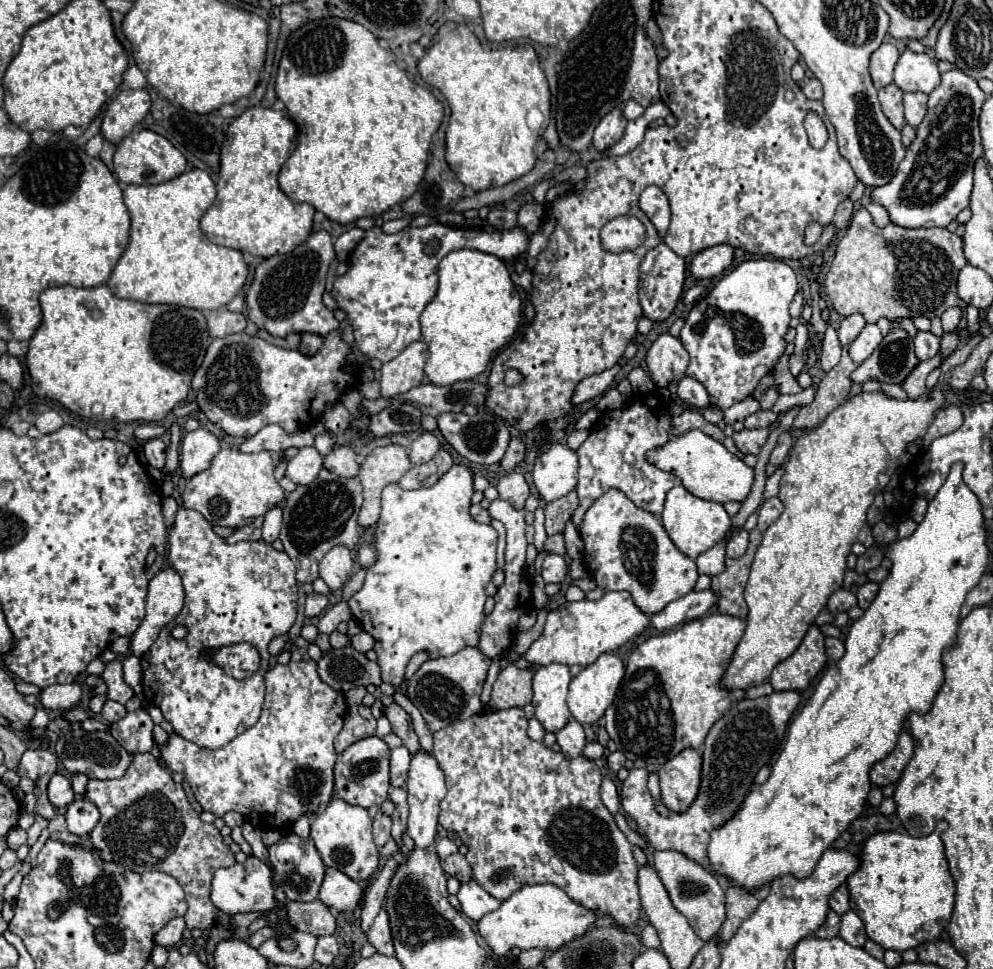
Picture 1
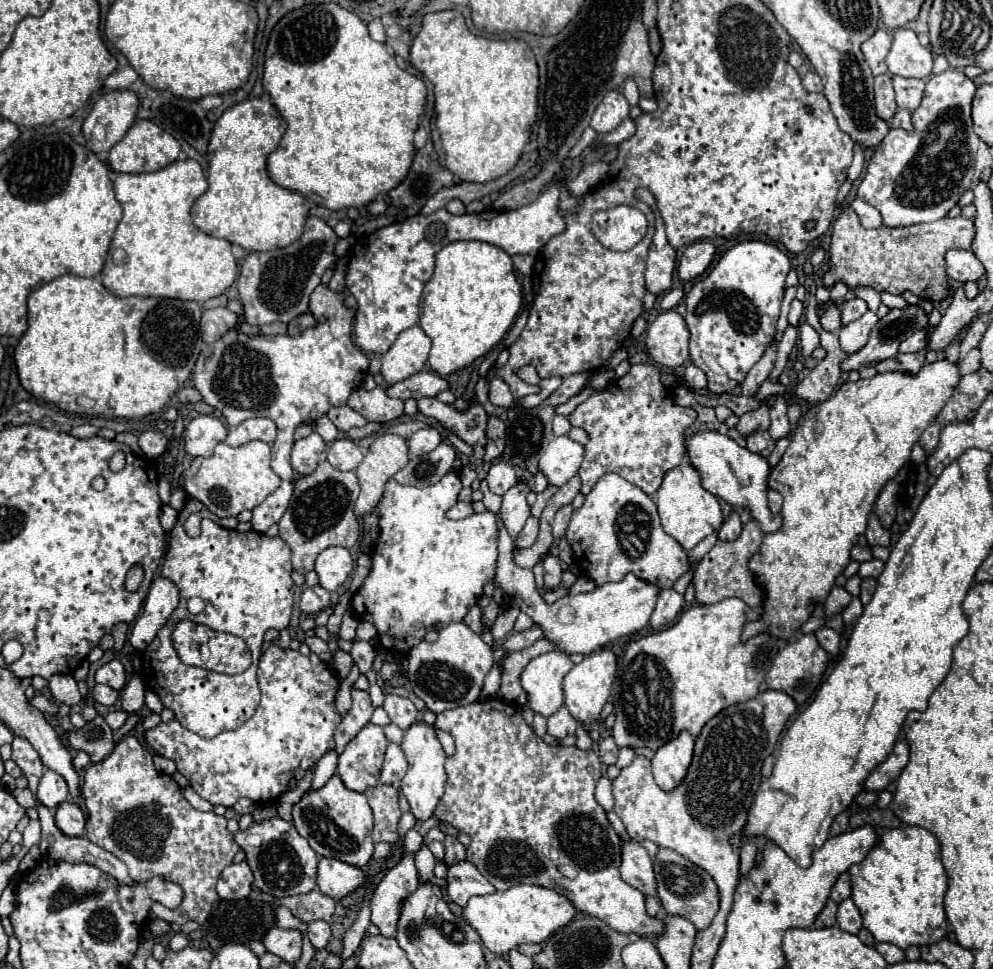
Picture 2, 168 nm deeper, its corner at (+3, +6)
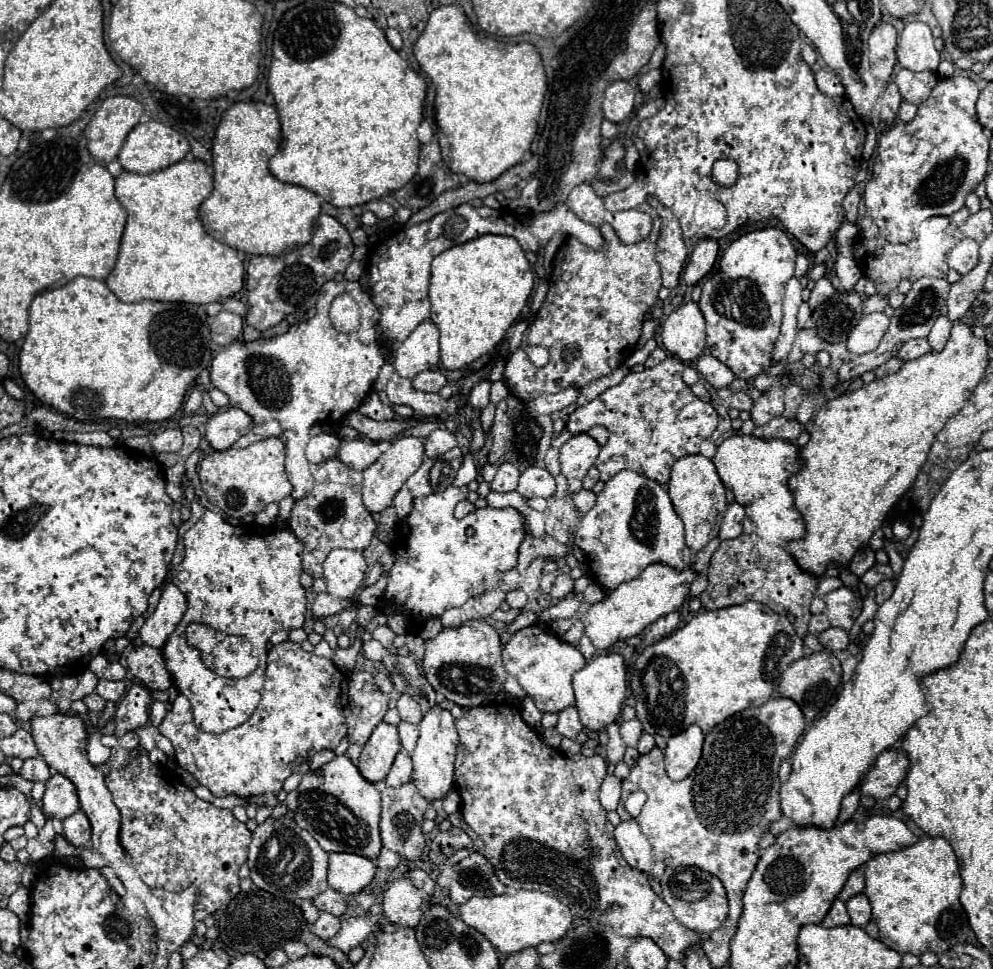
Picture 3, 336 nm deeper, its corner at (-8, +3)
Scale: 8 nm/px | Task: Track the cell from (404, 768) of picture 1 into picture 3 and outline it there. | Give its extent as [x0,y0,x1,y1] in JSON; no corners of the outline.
[387,750,413,786]

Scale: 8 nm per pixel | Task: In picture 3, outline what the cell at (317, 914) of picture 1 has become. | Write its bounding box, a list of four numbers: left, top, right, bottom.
[313,888,347,916]

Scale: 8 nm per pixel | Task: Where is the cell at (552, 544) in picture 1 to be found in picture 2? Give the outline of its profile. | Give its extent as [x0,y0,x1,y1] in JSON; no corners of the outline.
[552,505,574,539]

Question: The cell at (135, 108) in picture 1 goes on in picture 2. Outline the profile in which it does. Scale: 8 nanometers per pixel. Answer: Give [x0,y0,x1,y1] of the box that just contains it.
[82,91,138,153]

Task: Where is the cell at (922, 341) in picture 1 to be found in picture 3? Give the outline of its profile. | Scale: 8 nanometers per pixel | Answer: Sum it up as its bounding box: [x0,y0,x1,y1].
[899,338,931,360]

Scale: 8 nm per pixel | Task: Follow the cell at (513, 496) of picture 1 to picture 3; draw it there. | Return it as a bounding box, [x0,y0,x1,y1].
[491,464,519,492]

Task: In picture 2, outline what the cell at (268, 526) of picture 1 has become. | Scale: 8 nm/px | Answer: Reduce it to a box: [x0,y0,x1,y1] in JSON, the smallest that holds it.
[192,285,368,533]

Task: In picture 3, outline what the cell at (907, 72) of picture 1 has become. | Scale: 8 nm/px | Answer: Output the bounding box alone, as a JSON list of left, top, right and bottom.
[897,22,941,72]

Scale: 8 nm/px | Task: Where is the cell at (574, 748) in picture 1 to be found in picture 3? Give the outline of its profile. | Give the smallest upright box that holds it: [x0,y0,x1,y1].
[557,706,583,738]

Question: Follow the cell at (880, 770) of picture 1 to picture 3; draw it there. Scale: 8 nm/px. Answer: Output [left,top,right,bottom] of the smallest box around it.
[861,750,911,800]

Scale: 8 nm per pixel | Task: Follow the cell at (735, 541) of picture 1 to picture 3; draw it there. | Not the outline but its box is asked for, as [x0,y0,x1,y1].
[719,504,745,540]

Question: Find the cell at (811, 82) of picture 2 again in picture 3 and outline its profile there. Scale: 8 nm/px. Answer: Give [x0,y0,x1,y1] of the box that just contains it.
[815,70,843,96]

